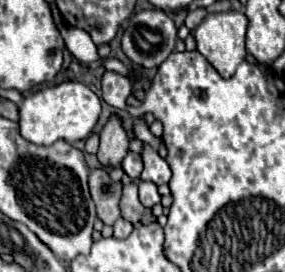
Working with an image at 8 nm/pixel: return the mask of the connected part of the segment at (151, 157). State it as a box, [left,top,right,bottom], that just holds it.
[141,146,171,186]

